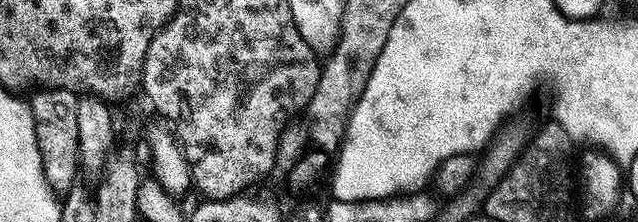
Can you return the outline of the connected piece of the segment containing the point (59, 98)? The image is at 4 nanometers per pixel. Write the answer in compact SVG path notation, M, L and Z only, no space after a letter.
M43 87L35 98L30 98L29 108L35 124L37 147L43 160L43 174L56 194L65 195L80 180L79 128L77 127L77 103L79 97L70 89Z

